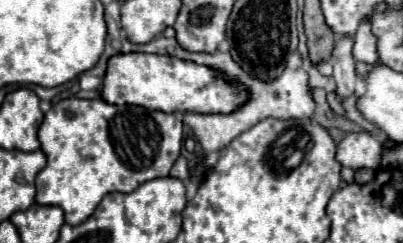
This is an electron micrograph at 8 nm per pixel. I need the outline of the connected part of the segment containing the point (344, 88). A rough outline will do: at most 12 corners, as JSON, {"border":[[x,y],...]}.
{"border":[[338,37],[332,65],[336,95],[354,95],[352,39]]}

